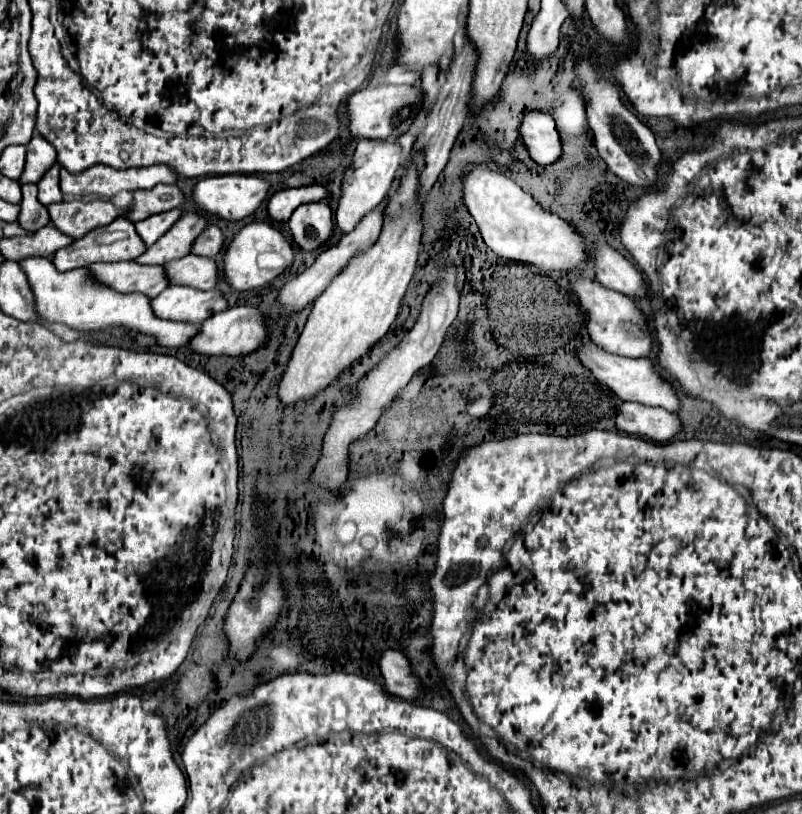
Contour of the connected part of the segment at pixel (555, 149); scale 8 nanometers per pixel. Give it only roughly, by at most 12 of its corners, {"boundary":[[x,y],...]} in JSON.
{"boundary":[[524,115],[520,135],[530,157],[552,165],[562,155],[554,119]]}

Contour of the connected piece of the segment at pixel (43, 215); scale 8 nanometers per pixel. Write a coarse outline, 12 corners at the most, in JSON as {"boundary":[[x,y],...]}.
{"boundary":[[34,183],[22,185],[18,223],[38,231],[50,223]]}

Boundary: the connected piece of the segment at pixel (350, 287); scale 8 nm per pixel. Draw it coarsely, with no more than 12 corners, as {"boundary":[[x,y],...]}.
{"boundary":[[422,155],[378,241],[314,301],[282,405],[330,385],[396,319],[420,253]]}

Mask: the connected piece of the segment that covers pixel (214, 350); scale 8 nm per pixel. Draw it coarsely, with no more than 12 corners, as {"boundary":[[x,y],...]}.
{"boundary":[[238,305],[200,323],[202,355],[244,357],[270,333],[256,307]]}

